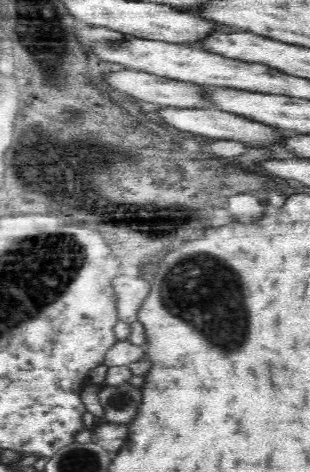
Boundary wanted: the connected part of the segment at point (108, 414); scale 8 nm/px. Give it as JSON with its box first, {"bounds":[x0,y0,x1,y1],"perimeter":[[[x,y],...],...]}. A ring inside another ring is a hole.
{"bounds":[98,382,141,423],"perimeter":[[[128,382],[120,385],[106,386],[98,393],[102,405],[103,416],[112,423],[128,423],[134,419],[138,407],[141,407],[141,388]]]}

